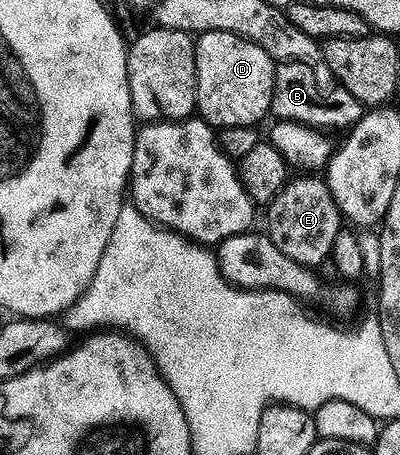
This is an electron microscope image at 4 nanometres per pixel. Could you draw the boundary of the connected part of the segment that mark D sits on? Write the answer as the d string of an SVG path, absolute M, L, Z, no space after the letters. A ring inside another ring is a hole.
M202 33L196 38L195 44L197 47L197 113L200 120L212 125L218 131L231 127L260 126L260 121L265 116L268 118L273 108L273 92L275 91L275 75L277 74L278 62L274 61L271 55L267 55L267 51L263 51L263 47L259 47L234 33Z

